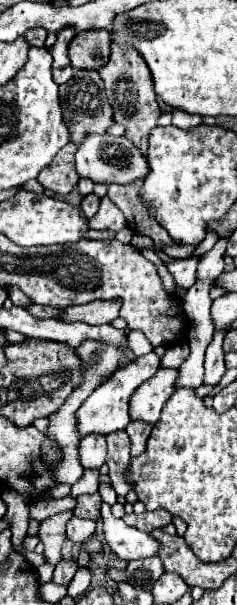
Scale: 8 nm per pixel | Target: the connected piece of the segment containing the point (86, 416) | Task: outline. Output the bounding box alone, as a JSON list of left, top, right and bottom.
[77,352,159,438]

